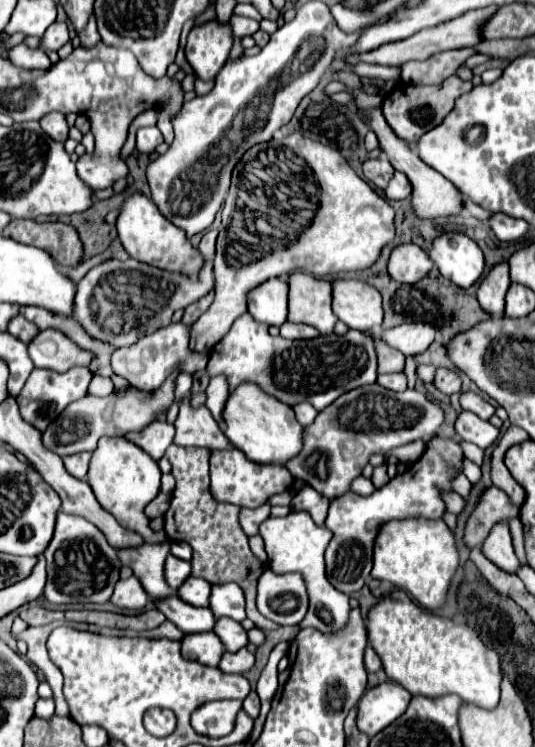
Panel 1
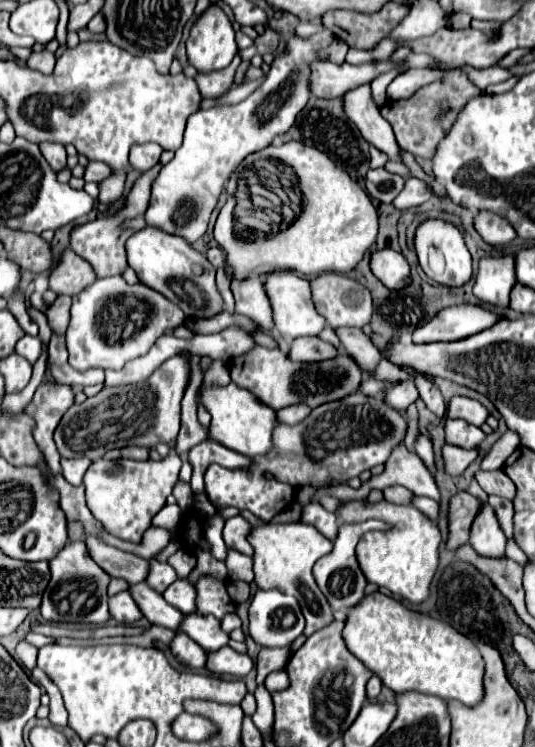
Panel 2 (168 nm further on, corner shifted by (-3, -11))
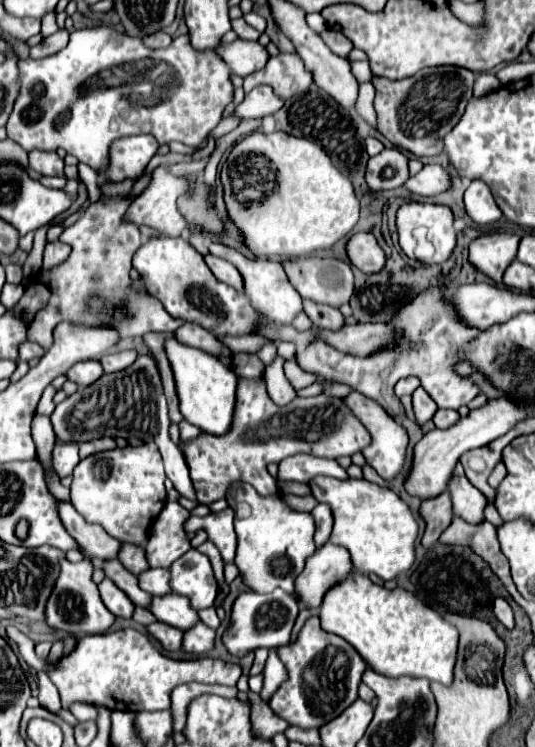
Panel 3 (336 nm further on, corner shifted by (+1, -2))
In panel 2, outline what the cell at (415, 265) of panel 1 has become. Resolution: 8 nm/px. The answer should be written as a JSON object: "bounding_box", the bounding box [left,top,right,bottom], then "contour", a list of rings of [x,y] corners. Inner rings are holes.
{"bounding_box":[369,248,409,290],"contour":[[[383,248],[371,254],[369,260],[371,272],[377,280],[381,280],[389,290],[399,290],[409,284],[409,264],[401,256],[401,252],[395,252],[391,248]]]}

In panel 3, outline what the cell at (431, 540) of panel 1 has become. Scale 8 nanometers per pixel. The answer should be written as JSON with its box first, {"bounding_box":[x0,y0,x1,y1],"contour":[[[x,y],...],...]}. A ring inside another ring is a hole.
{"bounding_box":[309,477,419,581],"contour":[[[315,477],[309,485],[317,501],[329,503],[335,517],[329,541],[339,543],[349,551],[355,571],[375,573],[383,581],[393,581],[413,567],[419,523],[411,507],[399,495],[369,483],[367,479],[341,481],[333,477]]]}

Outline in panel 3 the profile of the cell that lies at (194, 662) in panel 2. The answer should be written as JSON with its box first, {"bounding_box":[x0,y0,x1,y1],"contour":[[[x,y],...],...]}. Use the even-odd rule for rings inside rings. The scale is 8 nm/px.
{"bounding_box":[147,623,183,651],"contour":[[[153,623],[147,627],[147,631],[161,641],[161,645],[167,649],[167,651],[179,651],[181,645],[183,645],[183,631],[179,631],[177,627],[171,627],[167,623]]]}

